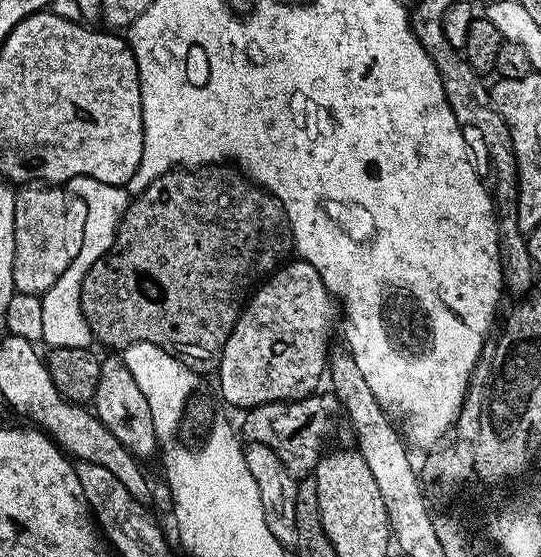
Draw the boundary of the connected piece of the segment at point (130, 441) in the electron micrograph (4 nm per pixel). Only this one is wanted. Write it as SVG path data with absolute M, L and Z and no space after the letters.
M105 358L100 365L98 389L94 400L94 414L102 424L114 433L114 437L130 452L130 454L143 457L152 455L156 451L158 436L154 429L154 417L150 413L150 401L146 401L146 393L138 389L138 381L126 369L123 358Z

